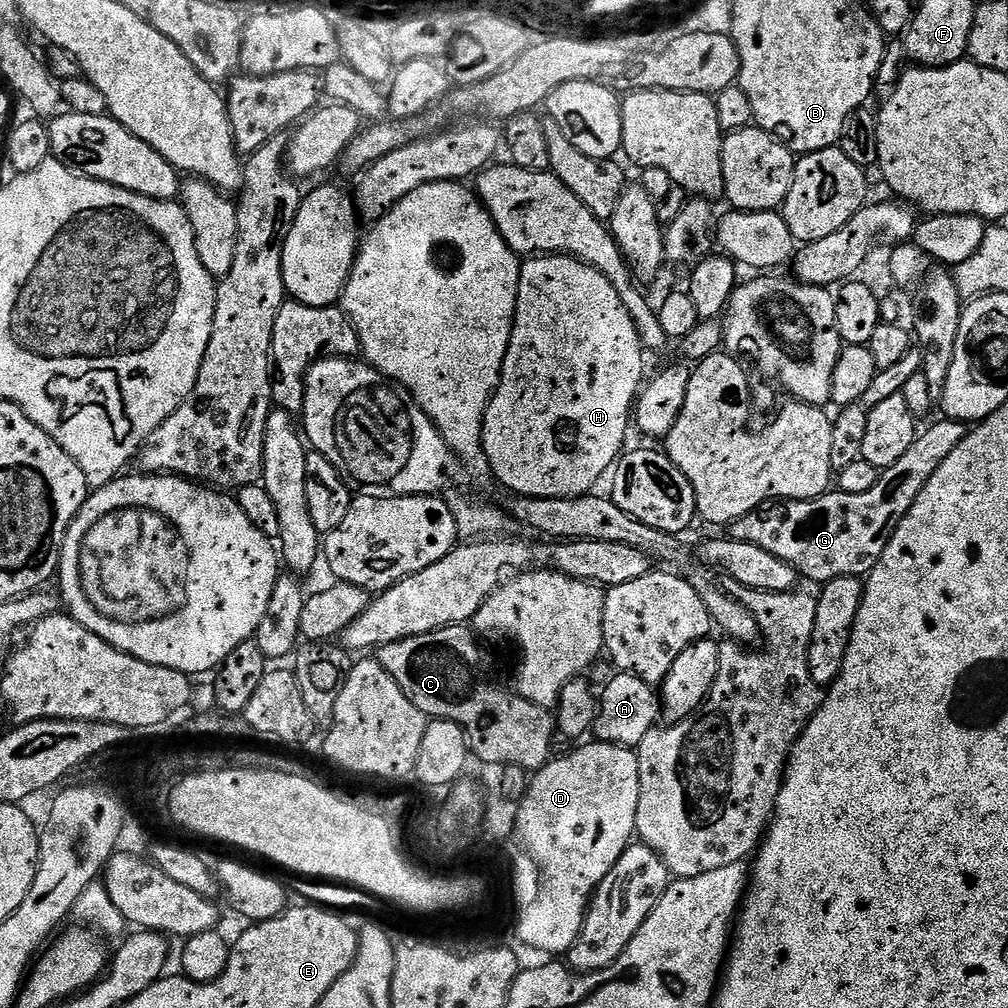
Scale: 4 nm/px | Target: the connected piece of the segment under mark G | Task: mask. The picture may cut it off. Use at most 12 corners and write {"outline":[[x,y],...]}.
{"outline":[[940,418],[862,494],[755,508],[731,539],[816,586],[867,577],[967,423]]}

